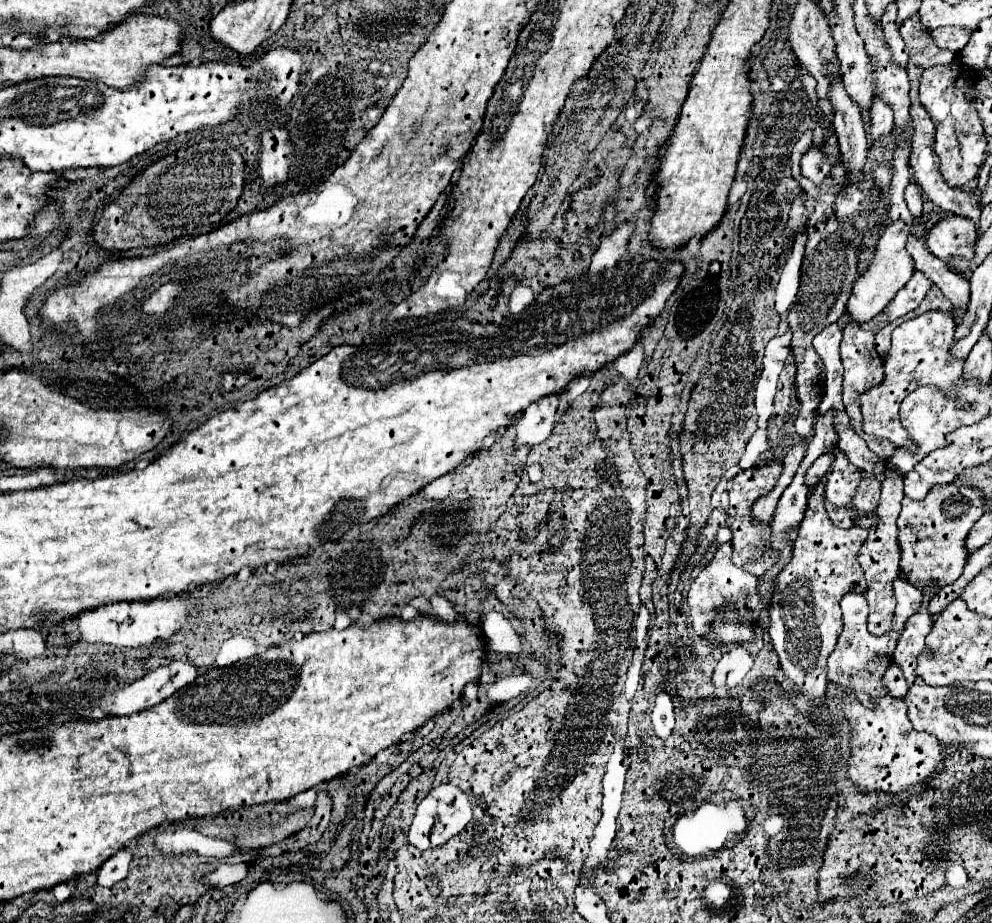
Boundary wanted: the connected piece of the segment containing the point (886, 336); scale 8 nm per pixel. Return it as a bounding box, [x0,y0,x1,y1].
[876,319,900,357]

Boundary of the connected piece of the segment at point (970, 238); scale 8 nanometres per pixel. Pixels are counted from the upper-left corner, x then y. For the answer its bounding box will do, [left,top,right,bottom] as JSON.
[928,215,976,263]

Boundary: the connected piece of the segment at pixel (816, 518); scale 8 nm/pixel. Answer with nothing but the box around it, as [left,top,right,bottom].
[768,497,868,703]

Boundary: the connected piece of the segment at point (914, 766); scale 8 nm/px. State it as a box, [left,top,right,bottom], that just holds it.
[838,687,942,795]

